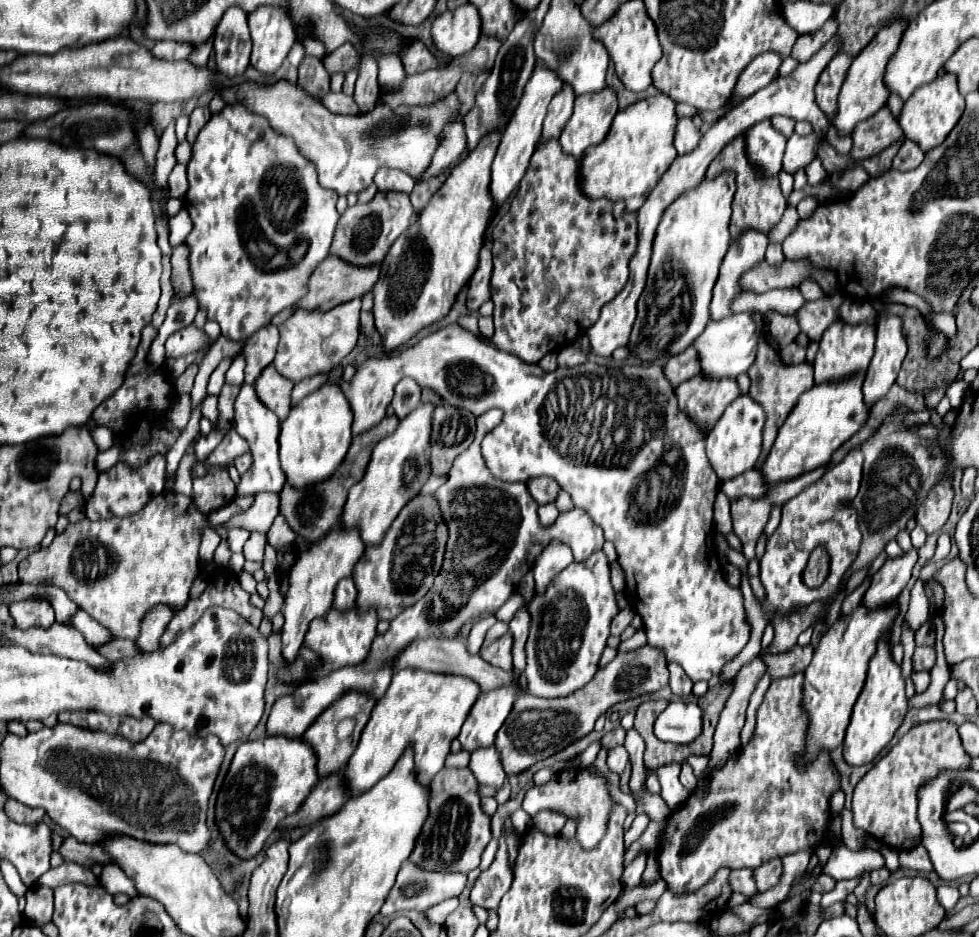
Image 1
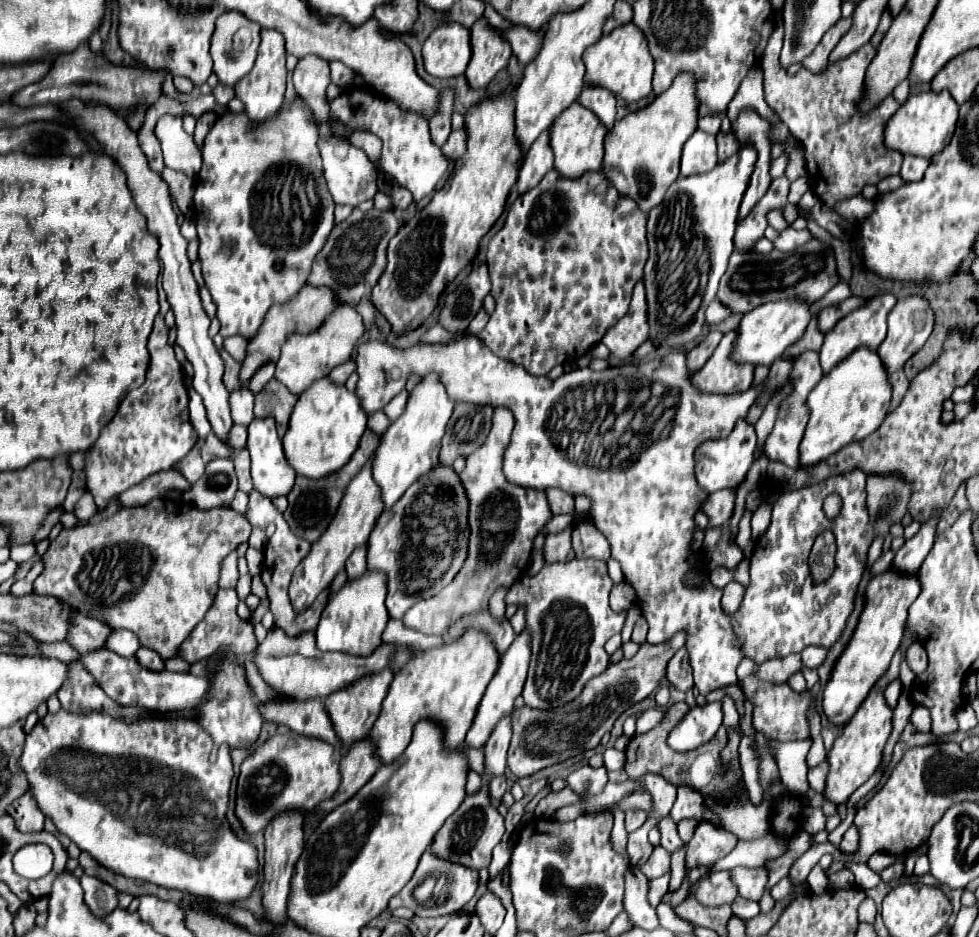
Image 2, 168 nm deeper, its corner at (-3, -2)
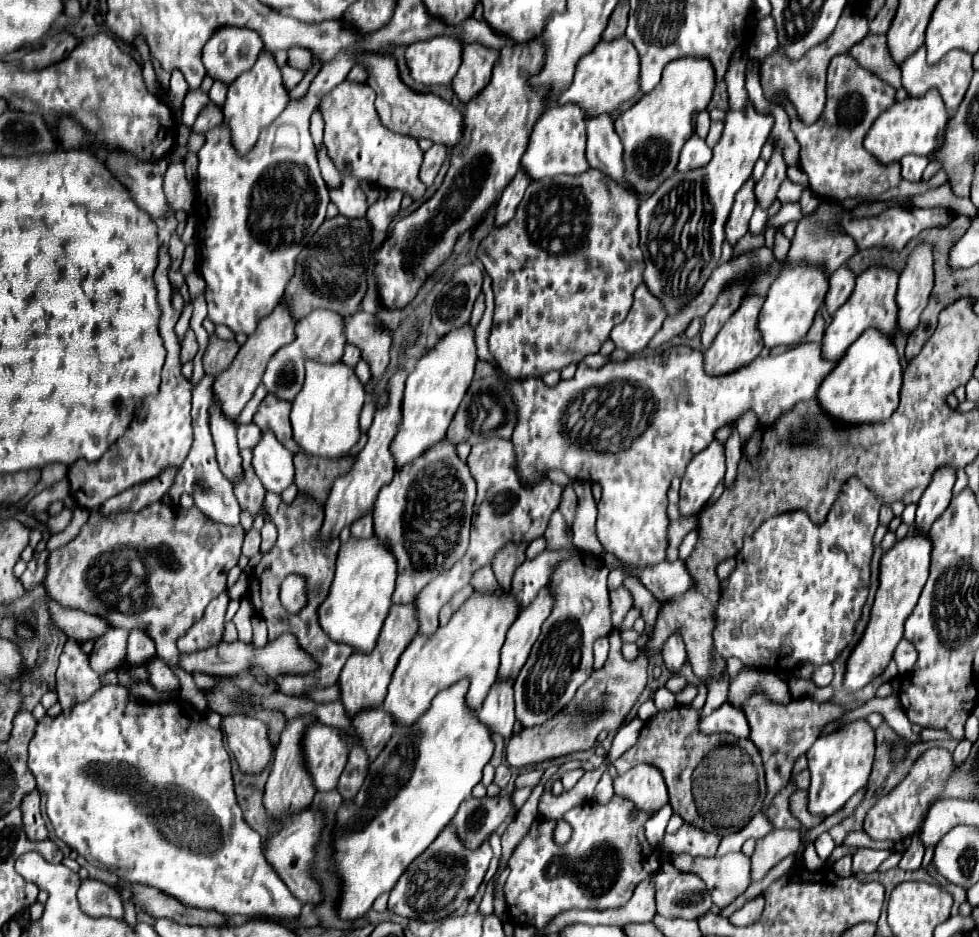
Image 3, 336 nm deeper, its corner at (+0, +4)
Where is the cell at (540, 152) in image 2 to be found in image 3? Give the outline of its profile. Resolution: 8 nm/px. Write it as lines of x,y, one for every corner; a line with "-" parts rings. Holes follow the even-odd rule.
517,171
517,175
511,179
511,183
507,185
507,189
503,191
499,205
497,205
497,215
495,215
495,225
505,225
507,221
513,219
515,209
519,205
519,201
525,195
525,189
529,187
531,177
527,175
527,171

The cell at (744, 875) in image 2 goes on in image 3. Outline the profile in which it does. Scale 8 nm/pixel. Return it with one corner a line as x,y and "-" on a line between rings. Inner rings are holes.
741,851
725,857
691,857
679,853
671,855
671,861
679,871
697,873
707,883
719,907
727,907
751,883
751,859

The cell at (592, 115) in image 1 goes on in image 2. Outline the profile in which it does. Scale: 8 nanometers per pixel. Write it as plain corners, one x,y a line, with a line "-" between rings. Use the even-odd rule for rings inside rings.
574,101
562,115
554,121
550,129
550,147
554,151
554,169
566,179
578,179
584,173
600,171
604,157
604,135
602,125
594,121
594,113

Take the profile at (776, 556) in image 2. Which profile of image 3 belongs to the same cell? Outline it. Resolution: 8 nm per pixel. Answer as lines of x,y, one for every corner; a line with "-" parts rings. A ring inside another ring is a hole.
851,477
851,479
847,479
847,483
843,483
843,487
839,491
839,499
835,499
835,503
831,505
827,521
821,527
813,525
805,511
787,511
787,513
781,513
781,515
775,515
775,517
767,519
749,539
745,539
743,549
737,553
735,571
727,577
727,581
721,583
721,599
719,599
719,605
717,605
717,625
715,625
715,631
713,631
713,645
715,645
717,653
725,661
729,657
737,657
737,659
743,661
743,665
755,665
759,669
767,669
767,671
775,671
775,673
779,673
779,671
789,673
805,661
809,661
813,665
831,663
837,657
837,653
851,641
853,629
855,629
855,625
861,617
861,609
867,601
869,575
871,575
869,573
869,563
871,563
871,557
873,557
871,539
873,539
873,533
879,525
877,515
879,515
881,505
883,503
879,503
879,499
875,499
875,493
865,483
861,483
857,477

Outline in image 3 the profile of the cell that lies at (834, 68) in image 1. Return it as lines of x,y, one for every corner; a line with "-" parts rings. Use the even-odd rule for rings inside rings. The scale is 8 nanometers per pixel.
851,53
837,55
831,61
829,71
827,71
827,105
823,109
823,115
815,123
805,125
803,121
799,121
799,115
795,115
795,109
791,109
791,103
787,103
787,99
783,99
783,91
779,91
779,103
787,111
787,115
791,119
791,131
795,133
795,139
801,145
801,161
799,161
801,169
807,173
809,189
817,197
821,197
821,199
833,197
837,201
843,201
849,197
875,197
875,195
881,195
887,189
899,185
901,165
899,163
883,165
863,147
863,139
865,139
869,127
873,125
873,121
895,103
895,97
889,99
889,93
895,95
895,89
891,85
887,85
885,81
881,81
873,71
861,67
857,63
857,59
851,57

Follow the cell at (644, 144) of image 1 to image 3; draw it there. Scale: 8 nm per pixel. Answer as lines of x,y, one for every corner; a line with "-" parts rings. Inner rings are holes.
677,59
663,69
663,77
655,91
643,95
629,111
615,121
617,135
625,147
623,161
627,167
627,183
635,187
643,199
651,195
677,167
679,151
691,137
695,117
703,111
711,99
715,87
715,71
705,59

